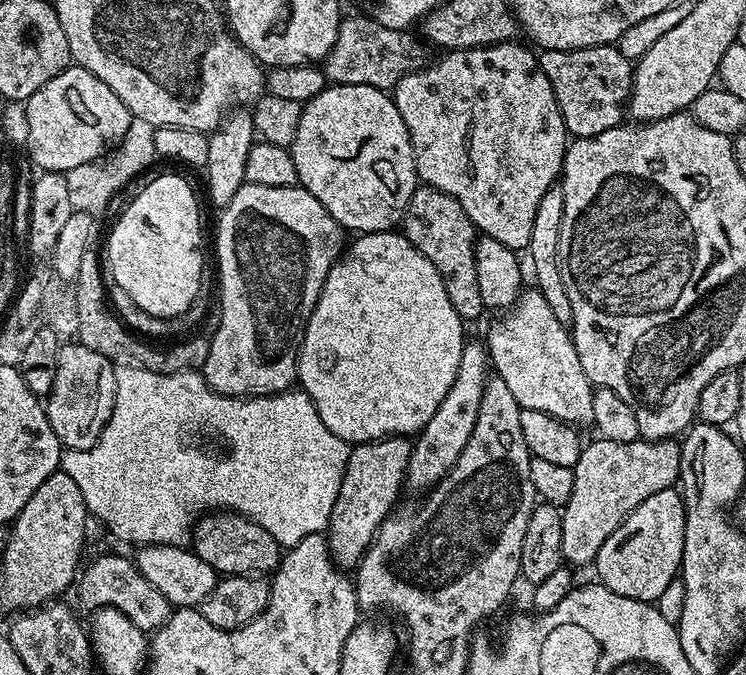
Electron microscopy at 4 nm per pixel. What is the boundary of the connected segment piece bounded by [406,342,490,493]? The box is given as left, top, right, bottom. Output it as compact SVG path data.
M465 343L458 362L458 374L454 378L446 398L438 406L434 418L430 418L430 422L426 422L426 426L420 429L415 437L406 471L407 491L409 488L412 492L425 491L424 493L427 493L435 488L458 462L478 416L478 406L486 383L484 364L486 368L489 360L490 357L483 343Z

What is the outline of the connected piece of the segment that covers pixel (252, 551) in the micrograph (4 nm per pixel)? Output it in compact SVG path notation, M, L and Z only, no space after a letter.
M235 510L213 512L216 512L213 516L204 516L196 524L196 537L193 538L191 547L198 554L198 558L205 560L220 574L268 574L280 565L282 545L262 525Z

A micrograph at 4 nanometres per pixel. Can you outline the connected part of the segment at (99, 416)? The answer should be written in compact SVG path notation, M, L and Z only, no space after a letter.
M82 342L72 343L65 343L56 353L56 377L52 383L52 391L46 397L46 411L50 426L65 449L86 450L98 443L102 430L108 425L108 419L112 416L116 405L118 372L117 369L112 369L113 361L109 357L90 350Z

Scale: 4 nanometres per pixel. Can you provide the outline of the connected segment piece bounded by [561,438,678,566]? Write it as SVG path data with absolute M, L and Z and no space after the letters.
M644 438L634 439L630 442L614 442L613 440L593 439L593 444L585 443L580 449L580 457L574 469L574 490L567 504L562 508L562 552L561 557L571 565L588 564L595 561L598 550L602 550L602 542L618 530L621 522L650 494L663 488L673 487L672 467L678 464L678 456L672 453L671 439L665 438L649 442Z

